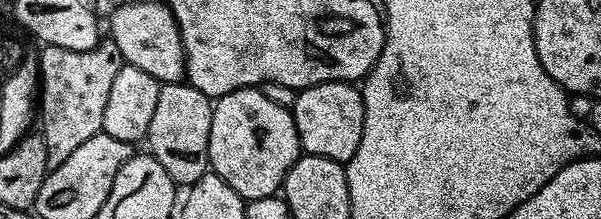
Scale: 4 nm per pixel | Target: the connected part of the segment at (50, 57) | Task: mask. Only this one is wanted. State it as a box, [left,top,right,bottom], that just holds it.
[40,41,124,168]

